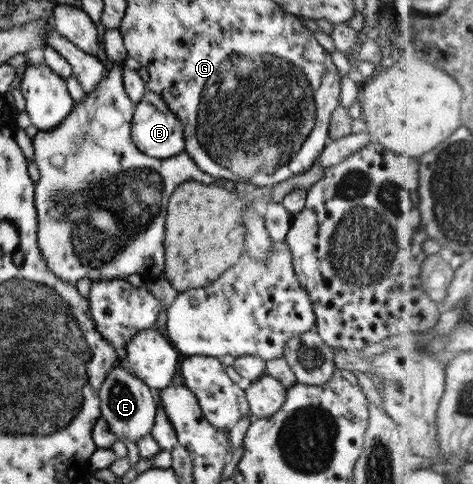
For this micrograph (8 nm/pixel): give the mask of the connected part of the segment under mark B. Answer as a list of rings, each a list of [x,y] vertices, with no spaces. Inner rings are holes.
[[[145,91],[135,105],[130,122],[130,139],[144,155],[158,159],[168,159],[184,151],[182,124],[168,109],[162,98],[155,93]]]

